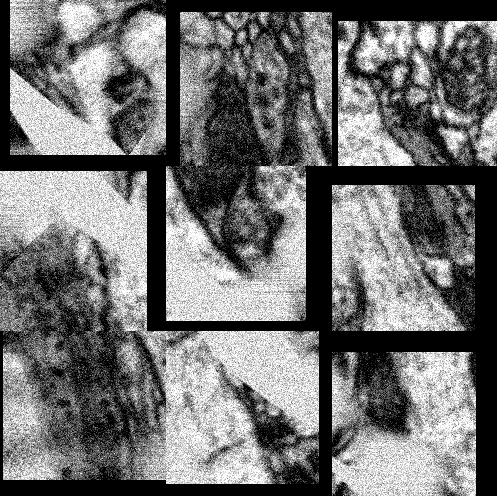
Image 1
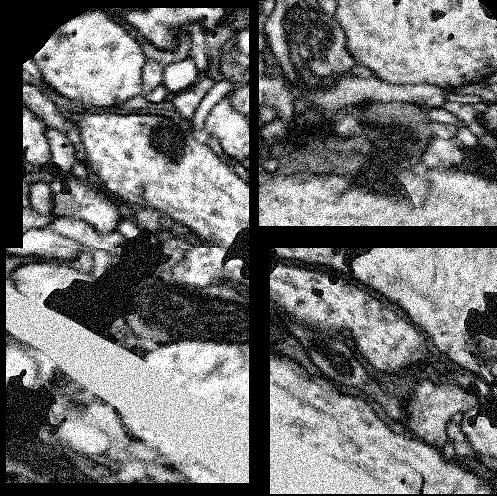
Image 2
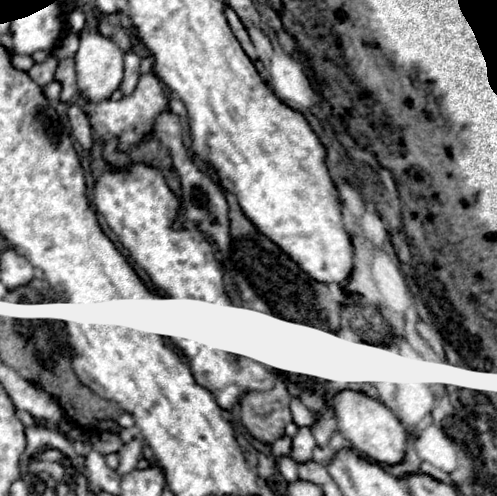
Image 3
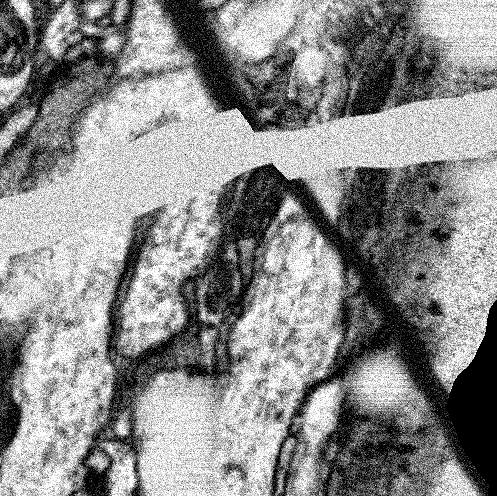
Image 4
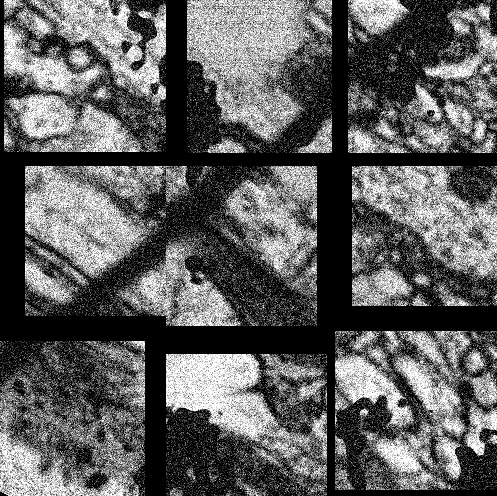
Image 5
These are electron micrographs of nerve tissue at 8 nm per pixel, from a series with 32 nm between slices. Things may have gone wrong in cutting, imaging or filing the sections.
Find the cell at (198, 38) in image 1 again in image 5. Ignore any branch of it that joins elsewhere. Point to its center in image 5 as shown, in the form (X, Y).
(442, 403)

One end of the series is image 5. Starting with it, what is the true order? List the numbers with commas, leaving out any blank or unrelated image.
5, 4, 2, 3, 1

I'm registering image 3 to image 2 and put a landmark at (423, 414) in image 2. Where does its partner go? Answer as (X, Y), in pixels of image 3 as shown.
(146, 114)

